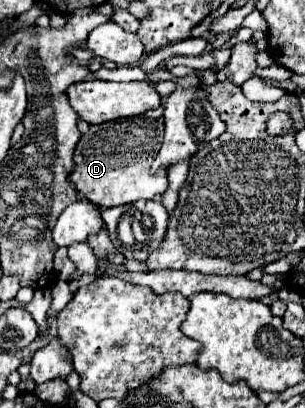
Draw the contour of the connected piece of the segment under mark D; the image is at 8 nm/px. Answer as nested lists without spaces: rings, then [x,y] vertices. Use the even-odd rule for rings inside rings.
[[[146,115],[92,125],[90,131],[80,137],[74,153],[76,167],[70,179],[76,185],[78,193],[100,207],[116,207],[162,195],[168,189],[166,171],[164,175],[150,173],[150,165],[162,145],[162,133],[162,119],[150,119]]]

